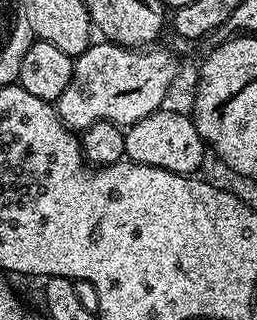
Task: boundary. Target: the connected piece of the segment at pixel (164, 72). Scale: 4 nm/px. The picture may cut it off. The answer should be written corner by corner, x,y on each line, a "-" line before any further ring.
92,43
81,56
74,58
69,87
59,96
59,118
72,131
85,130
98,121
130,127
145,119
145,115
164,108
171,80
179,73
179,65
167,49
102,44

